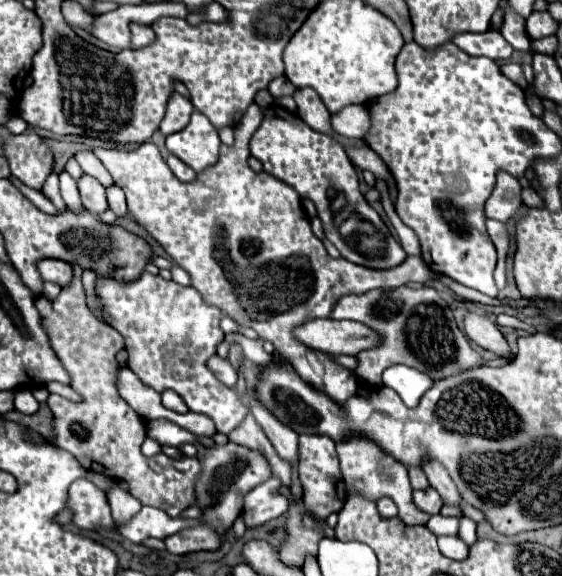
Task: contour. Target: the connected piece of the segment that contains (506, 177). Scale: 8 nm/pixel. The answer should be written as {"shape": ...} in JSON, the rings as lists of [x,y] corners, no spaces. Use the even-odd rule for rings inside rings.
{"shape":[[[500,171],[496,175],[496,187],[486,201],[486,217],[496,221],[508,221],[520,207],[520,183],[510,173]]]}

